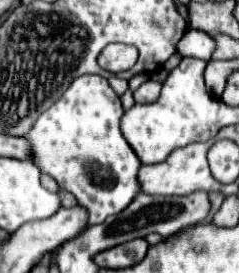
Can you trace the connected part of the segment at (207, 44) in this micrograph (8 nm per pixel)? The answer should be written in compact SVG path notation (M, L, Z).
M187 31L183 35L183 39L177 45L179 53L182 57L192 57L202 59L204 61L211 60L211 53L215 49L215 41L211 41L211 37L203 31Z

